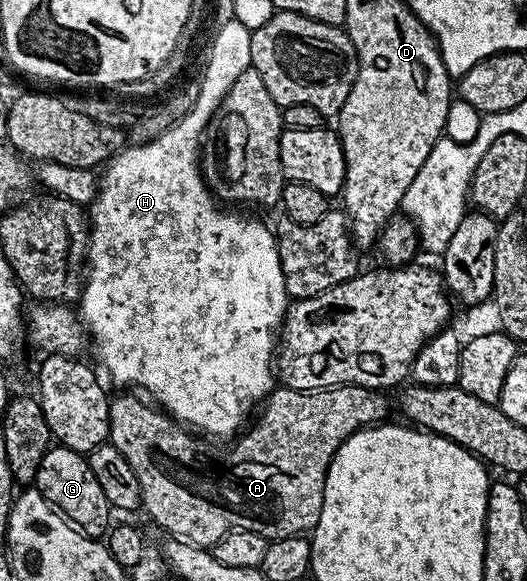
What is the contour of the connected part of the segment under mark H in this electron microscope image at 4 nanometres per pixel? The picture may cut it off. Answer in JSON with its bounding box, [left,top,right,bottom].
[77,19,289,437]

